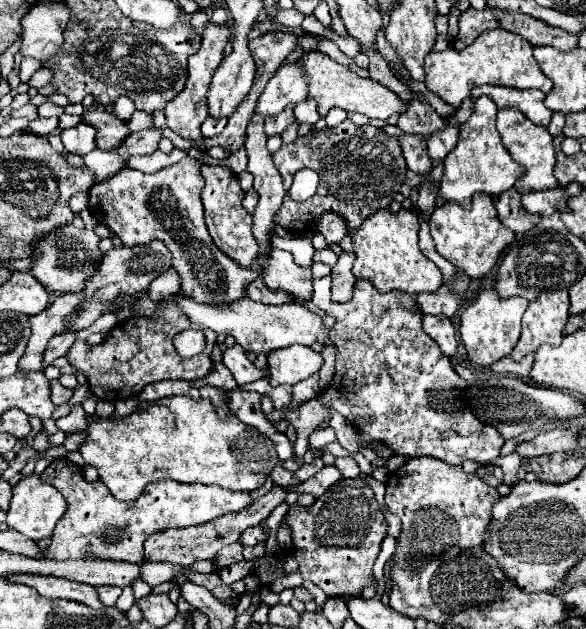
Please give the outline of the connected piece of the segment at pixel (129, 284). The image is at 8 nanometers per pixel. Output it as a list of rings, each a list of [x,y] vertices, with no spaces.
[[[154,239],[146,245],[138,245],[138,247],[114,247],[114,249],[106,251],[104,257],[100,259],[100,265],[96,267],[92,281],[88,281],[88,289],[84,293],[58,295],[52,301],[52,305],[48,305],[48,309],[44,309],[44,313],[30,317],[32,335],[30,335],[24,355],[20,357],[18,367],[26,369],[26,371],[42,369],[42,353],[44,353],[48,341],[56,333],[68,333],[68,331],[78,331],[78,329],[90,327],[98,317],[112,313],[112,309],[108,309],[108,305],[112,301],[116,301],[116,297],[122,297],[122,295],[136,297],[136,293],[146,291],[148,285],[152,283],[152,279],[156,279],[160,273],[170,269],[170,261],[172,261],[170,251],[158,239]]]

